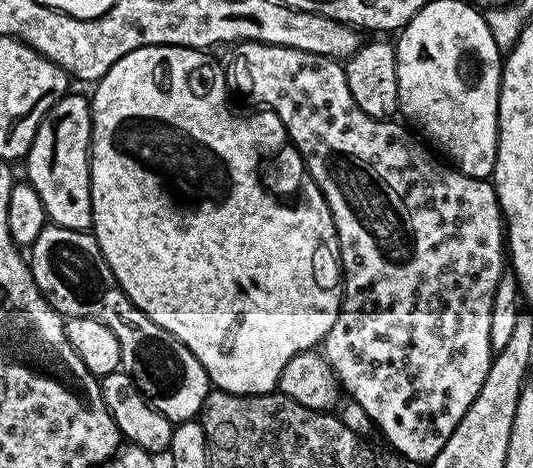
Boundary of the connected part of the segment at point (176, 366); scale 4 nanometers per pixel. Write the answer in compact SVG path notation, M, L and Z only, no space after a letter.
M48 225L41 229L37 241L29 248L31 272L41 289L41 293L57 309L60 315L76 319L89 317L93 321L101 321L109 329L113 329L113 337L121 345L121 369L135 382L137 389L149 400L172 424L194 420L202 412L203 402L209 390L209 380L201 361L189 353L189 349L177 337L173 337L161 325L157 325L141 309L133 305L133 301L119 287L113 269L105 261L101 249L97 245L91 231L78 231Z

